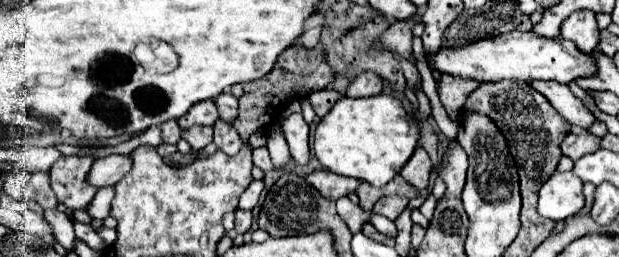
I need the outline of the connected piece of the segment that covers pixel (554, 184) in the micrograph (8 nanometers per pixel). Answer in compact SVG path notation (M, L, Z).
M553 172L539 190L537 212L543 218L565 220L583 208L583 182L573 172Z

